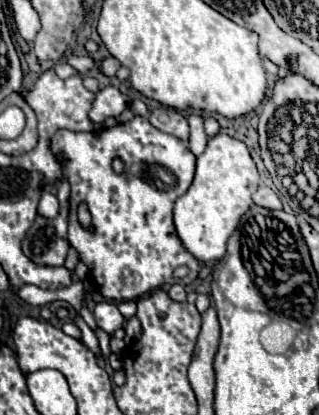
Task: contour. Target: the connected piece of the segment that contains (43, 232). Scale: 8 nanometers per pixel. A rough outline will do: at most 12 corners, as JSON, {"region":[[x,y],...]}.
{"region":[[58,183],[60,215],[36,217],[22,251],[40,267],[62,267],[70,185]]}

